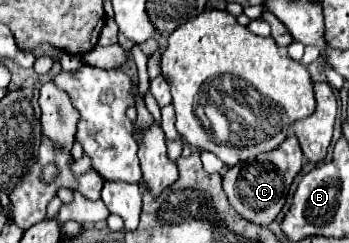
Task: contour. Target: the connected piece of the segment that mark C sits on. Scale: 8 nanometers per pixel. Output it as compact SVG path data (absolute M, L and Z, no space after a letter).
M290 135L274 151L262 153L262 155L254 157L250 163L244 161L244 163L230 167L224 173L224 193L230 201L230 205L236 209L238 215L248 219L250 223L270 225L286 203L288 189L290 189L294 177L298 175L298 171L302 169L302 159L304 159L304 155L300 151L298 139L294 135Z

